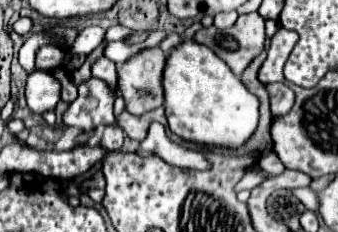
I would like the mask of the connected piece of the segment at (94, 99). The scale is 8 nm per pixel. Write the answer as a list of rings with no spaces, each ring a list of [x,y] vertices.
[[[88,79],[78,85],[78,97],[70,103],[62,121],[66,127],[78,127],[80,131],[92,131],[100,125],[114,125],[114,95],[104,81]]]

